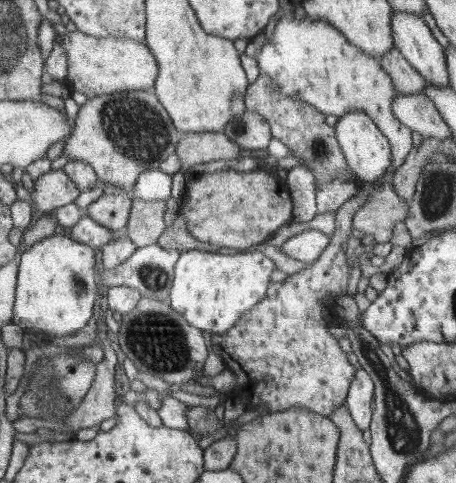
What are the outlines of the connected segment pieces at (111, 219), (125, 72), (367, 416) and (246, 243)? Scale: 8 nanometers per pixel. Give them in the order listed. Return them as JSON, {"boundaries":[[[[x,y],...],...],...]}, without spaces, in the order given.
{"boundaries":[[[[128,192],[109,193],[91,203],[86,214],[101,226],[116,232],[127,228],[132,208],[133,197]]],[[[79,30],[65,32],[62,44],[68,59],[71,92],[81,92],[88,99],[121,91],[154,91],[160,66],[145,42],[114,37],[93,37]]],[[[365,369],[357,370],[348,394],[348,406],[353,420],[361,430],[370,430],[372,423],[373,402],[376,398],[376,384]]],[[[228,168],[212,174],[202,172],[191,178],[186,190],[187,200],[180,204],[180,214],[189,218],[189,232],[197,240],[209,240],[209,244],[233,246],[237,251],[254,248],[294,220],[292,192],[275,170],[237,172]]]]}

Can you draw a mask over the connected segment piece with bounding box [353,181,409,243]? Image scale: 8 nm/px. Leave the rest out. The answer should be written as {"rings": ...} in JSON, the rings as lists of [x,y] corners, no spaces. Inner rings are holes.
{"rings":[[[389,181],[381,183],[380,189],[369,193],[366,200],[353,217],[354,228],[377,243],[388,241],[394,224],[407,218],[409,204],[397,196]]]}

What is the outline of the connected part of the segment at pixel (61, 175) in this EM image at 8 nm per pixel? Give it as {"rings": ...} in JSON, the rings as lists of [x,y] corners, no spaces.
{"rings":[[[63,168],[47,172],[34,182],[33,206],[43,214],[51,213],[61,206],[75,203],[81,193]]]}

